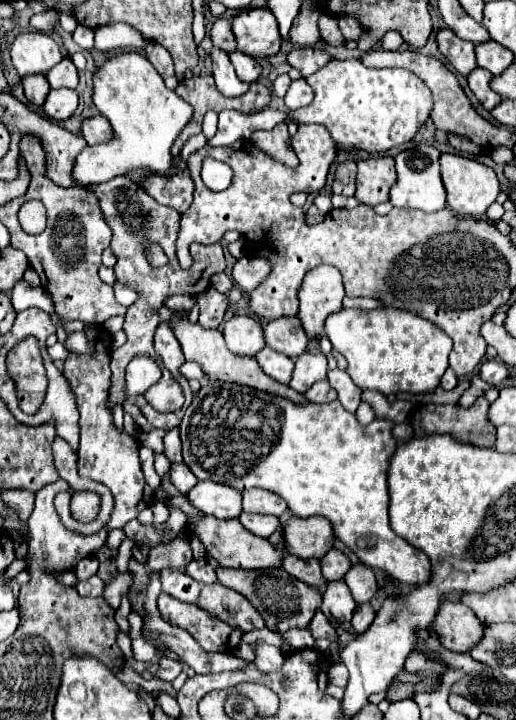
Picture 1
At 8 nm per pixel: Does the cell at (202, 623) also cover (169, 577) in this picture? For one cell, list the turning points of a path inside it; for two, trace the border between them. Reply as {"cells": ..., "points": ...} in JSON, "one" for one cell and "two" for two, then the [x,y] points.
{"cells":"two","points":[[163,592],[165,594],[169,594],[169,596],[172,596],[173,598],[176,598],[177,600],[181,600],[181,602],[196,603]]}

